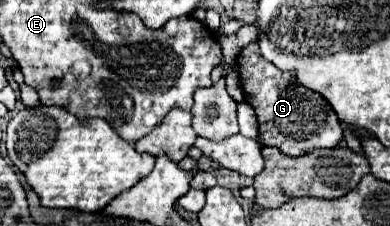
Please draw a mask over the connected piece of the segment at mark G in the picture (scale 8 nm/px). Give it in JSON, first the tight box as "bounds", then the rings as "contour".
{"bounds":[237,44,341,156],"contour":[[[259,44],[245,46],[237,56],[241,90],[245,100],[255,108],[259,120],[259,138],[263,146],[277,146],[283,154],[301,156],[317,148],[335,148],[341,140],[341,126],[335,110],[319,92],[293,84],[295,72],[279,70],[259,54]]]}

